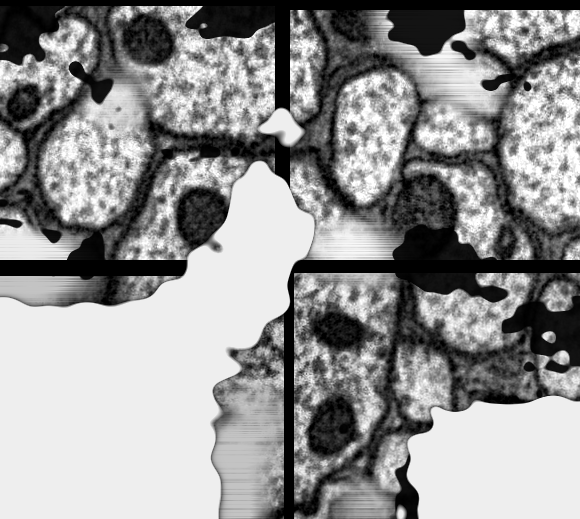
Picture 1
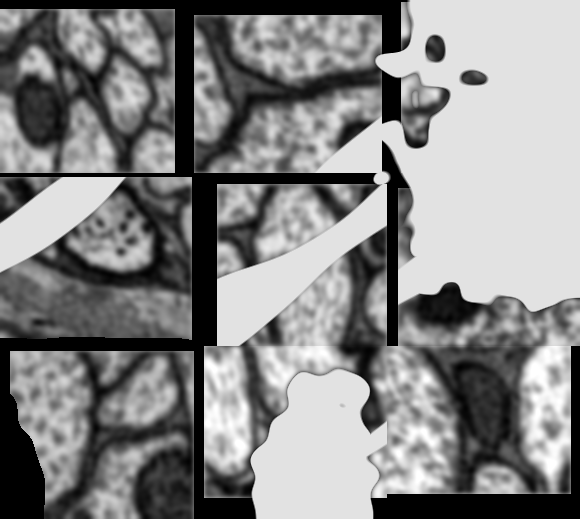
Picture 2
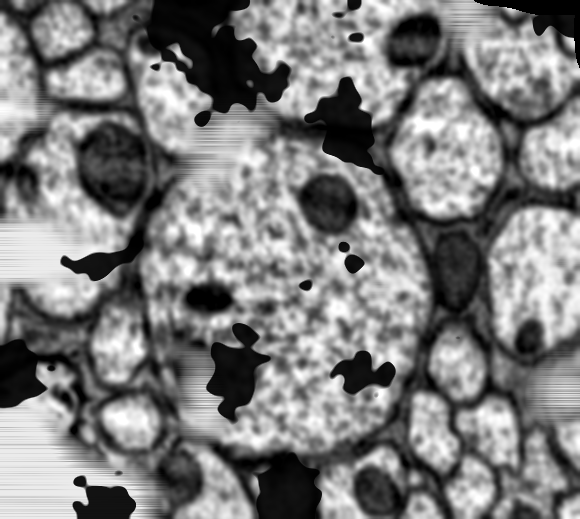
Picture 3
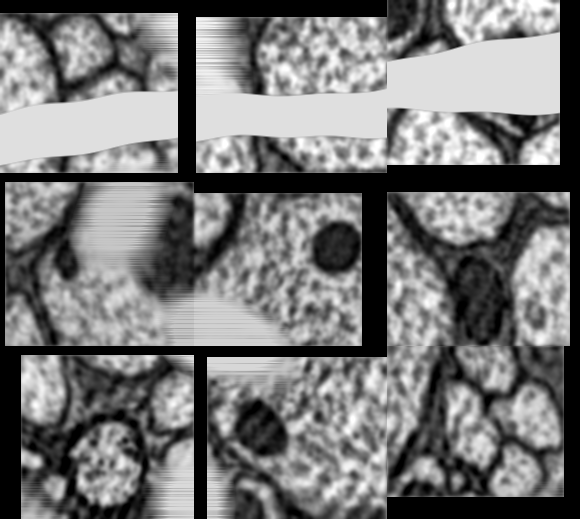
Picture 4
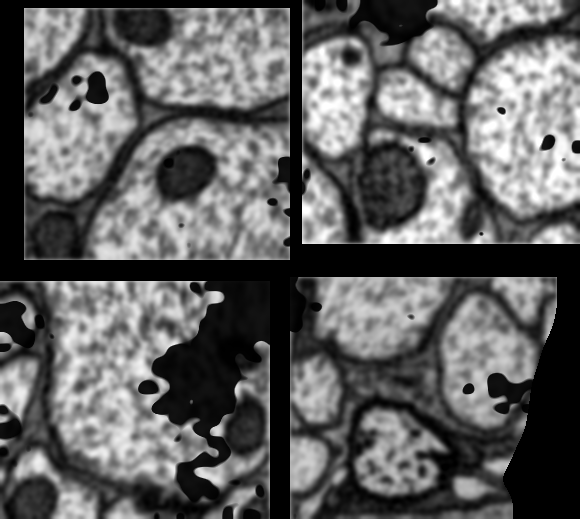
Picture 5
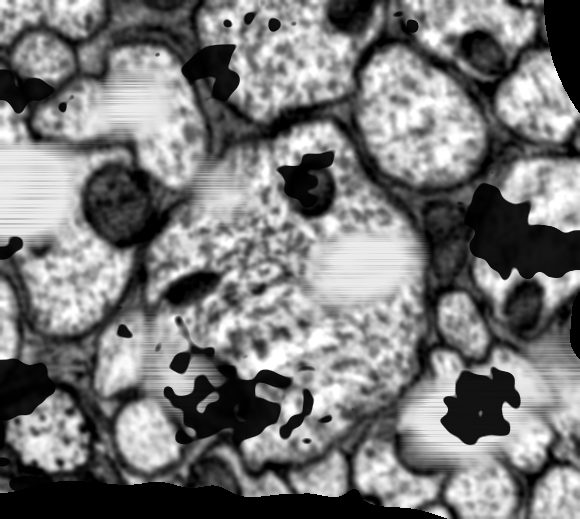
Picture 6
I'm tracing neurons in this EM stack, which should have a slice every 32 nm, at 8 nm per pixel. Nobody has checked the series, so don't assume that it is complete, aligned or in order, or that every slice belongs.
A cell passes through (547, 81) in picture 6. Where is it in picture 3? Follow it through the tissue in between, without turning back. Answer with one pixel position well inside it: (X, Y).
(560, 154)

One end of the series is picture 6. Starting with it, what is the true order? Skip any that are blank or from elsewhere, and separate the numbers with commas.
6, 2, 1, 4, 5, 3

